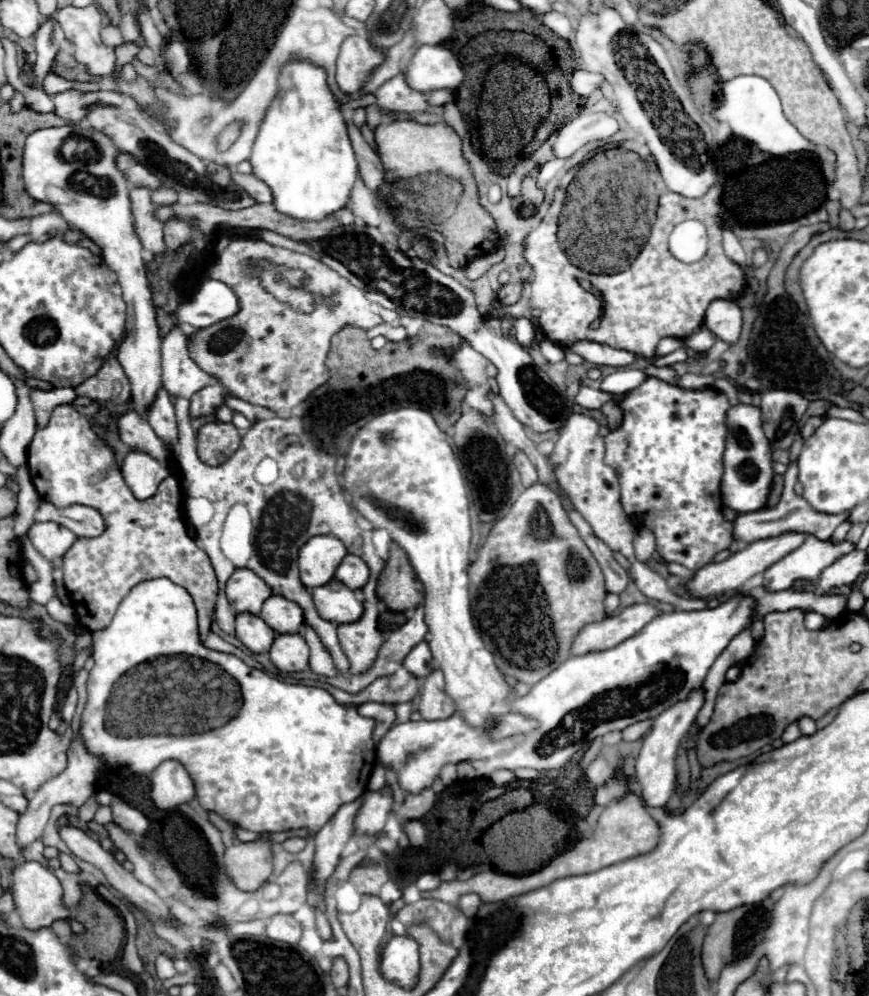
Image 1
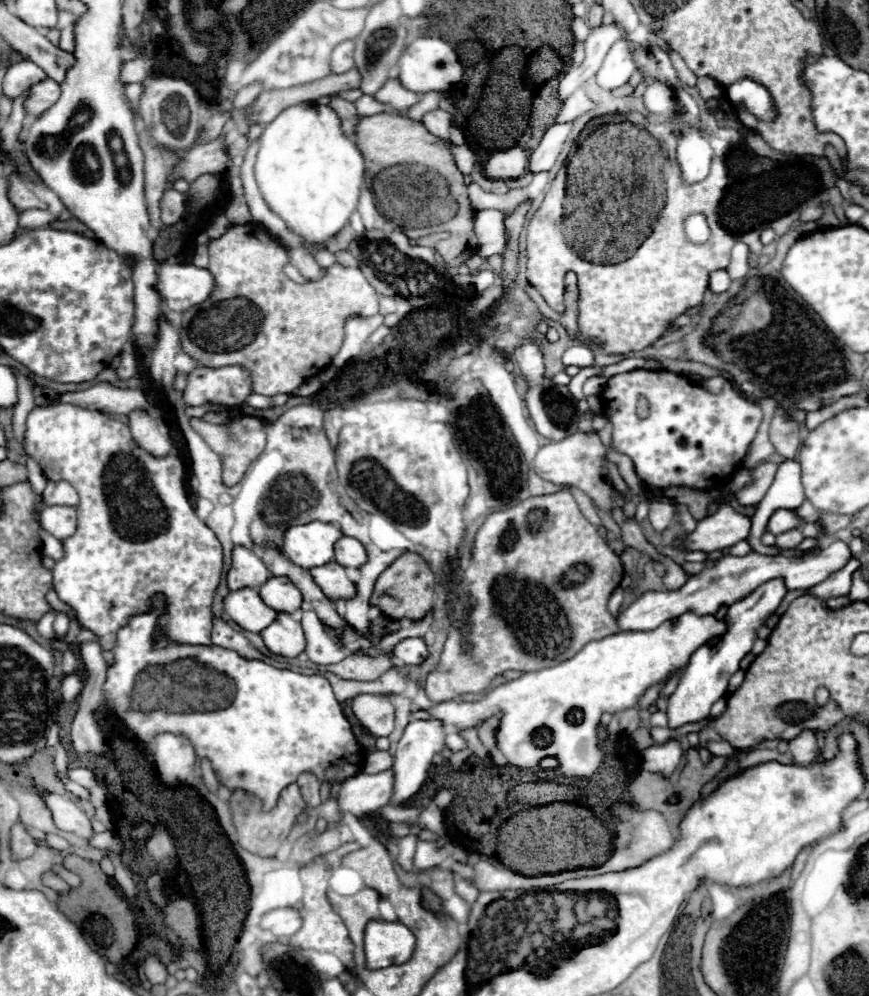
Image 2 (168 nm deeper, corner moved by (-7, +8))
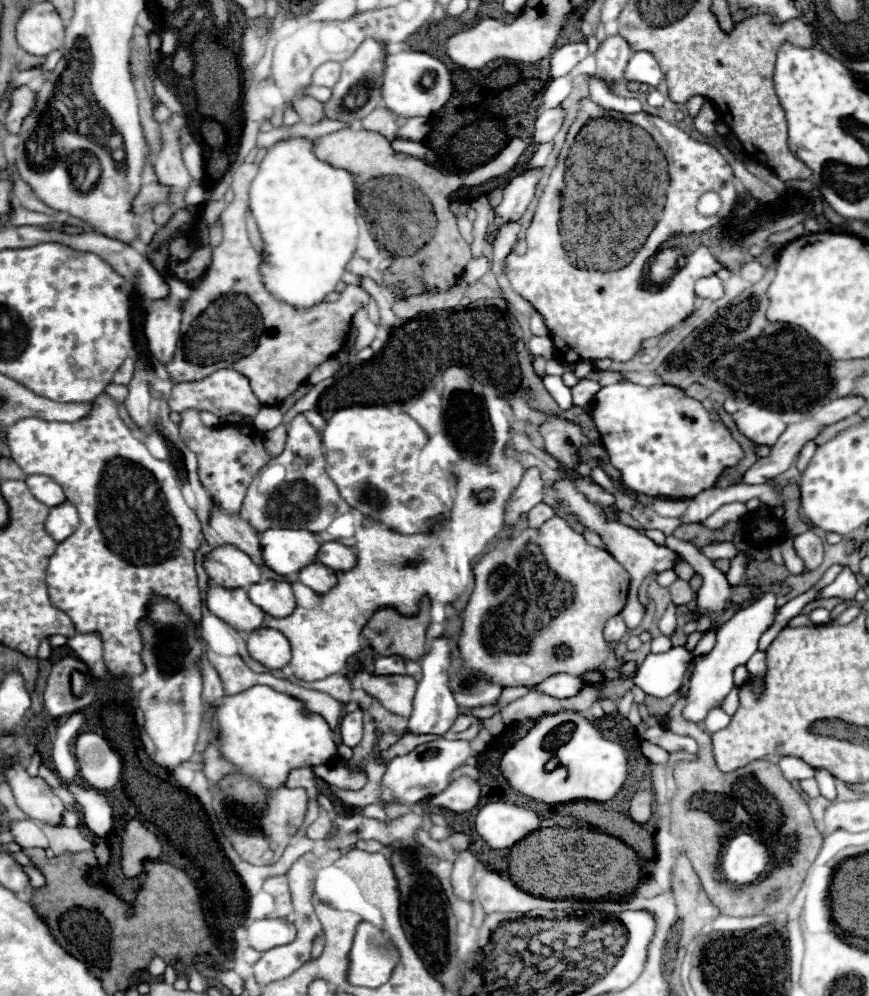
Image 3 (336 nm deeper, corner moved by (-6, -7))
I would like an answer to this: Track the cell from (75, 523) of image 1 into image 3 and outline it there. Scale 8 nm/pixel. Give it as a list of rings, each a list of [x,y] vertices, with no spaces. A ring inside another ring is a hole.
[[[33,474],[33,476],[27,476],[25,484],[29,486],[31,494],[41,500],[43,504],[47,504],[49,508],[65,502],[65,494],[61,490],[61,486],[49,478],[49,476],[41,476],[41,474]]]

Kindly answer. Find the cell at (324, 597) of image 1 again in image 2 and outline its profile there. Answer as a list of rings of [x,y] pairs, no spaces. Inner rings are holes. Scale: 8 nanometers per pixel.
[[[336,561],[310,569],[310,575],[314,583],[322,589],[322,593],[330,597],[330,601],[338,601],[338,599],[346,601],[356,597],[356,585],[346,577],[346,569]]]

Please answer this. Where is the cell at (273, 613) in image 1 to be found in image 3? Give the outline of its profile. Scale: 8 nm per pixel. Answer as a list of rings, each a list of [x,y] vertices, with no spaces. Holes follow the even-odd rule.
[[[263,580],[263,582],[251,584],[247,588],[247,594],[253,604],[257,604],[265,614],[275,618],[289,616],[295,610],[295,596],[289,582]]]

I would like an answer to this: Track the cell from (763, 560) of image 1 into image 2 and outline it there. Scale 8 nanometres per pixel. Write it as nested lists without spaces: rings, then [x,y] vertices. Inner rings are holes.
[[[790,529],[786,533],[776,535],[776,547],[780,547],[780,549],[794,549],[802,539],[804,539],[804,535],[802,535],[800,529]]]

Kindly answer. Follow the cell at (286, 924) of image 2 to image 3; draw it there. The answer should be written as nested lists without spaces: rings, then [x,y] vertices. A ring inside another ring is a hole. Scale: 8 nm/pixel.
[[[263,918],[249,924],[249,944],[259,952],[289,944],[295,936],[297,930],[287,918]]]

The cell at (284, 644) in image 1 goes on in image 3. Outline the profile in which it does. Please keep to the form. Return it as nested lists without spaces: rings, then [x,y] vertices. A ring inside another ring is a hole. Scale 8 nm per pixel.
[[[257,628],[249,632],[247,650],[253,660],[257,660],[269,670],[283,668],[291,660],[291,648],[287,638],[271,628]]]

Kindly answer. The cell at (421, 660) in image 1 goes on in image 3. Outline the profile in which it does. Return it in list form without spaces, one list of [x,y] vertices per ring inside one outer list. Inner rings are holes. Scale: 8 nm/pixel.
[[[379,656],[373,662],[375,676],[387,676],[387,674],[405,674],[405,660],[399,656]]]

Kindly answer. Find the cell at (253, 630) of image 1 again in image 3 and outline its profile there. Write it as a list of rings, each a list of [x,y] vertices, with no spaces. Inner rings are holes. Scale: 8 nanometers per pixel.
[[[209,580],[205,602],[217,618],[225,620],[235,630],[253,632],[263,626],[265,612],[249,600],[243,588],[221,588],[219,584],[213,584],[213,580]]]

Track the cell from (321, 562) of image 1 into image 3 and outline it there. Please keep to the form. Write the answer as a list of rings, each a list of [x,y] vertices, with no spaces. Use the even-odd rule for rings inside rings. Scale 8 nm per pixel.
[[[269,528],[259,532],[261,556],[279,576],[295,576],[303,566],[317,560],[319,542],[309,530]]]

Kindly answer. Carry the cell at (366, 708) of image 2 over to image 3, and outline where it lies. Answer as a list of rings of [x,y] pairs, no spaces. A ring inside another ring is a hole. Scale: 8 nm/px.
[[[357,708],[349,714],[345,714],[341,720],[339,732],[341,732],[345,746],[349,746],[349,748],[357,746],[361,742],[361,736],[363,736],[363,710]]]

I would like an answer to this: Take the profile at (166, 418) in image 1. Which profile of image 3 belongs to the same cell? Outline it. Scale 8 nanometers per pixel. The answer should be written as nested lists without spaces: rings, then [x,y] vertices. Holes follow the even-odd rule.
[[[173,276],[167,278],[167,284],[169,300],[153,300],[145,318],[145,336],[149,352],[157,356],[163,364],[173,358],[179,340],[181,310],[191,294],[191,288]]]

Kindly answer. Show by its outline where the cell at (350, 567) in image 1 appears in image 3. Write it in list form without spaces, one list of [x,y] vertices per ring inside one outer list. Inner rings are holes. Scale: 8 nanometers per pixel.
[[[321,542],[317,558],[331,570],[351,570],[355,566],[355,552],[341,542]]]

